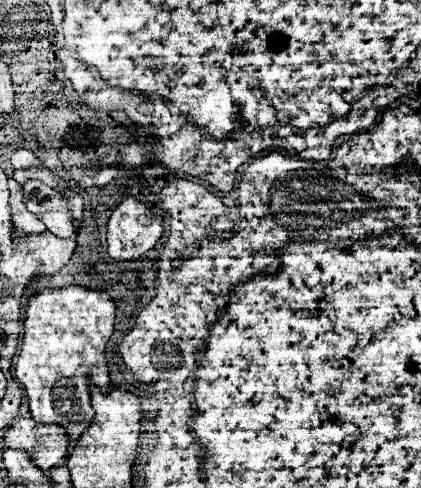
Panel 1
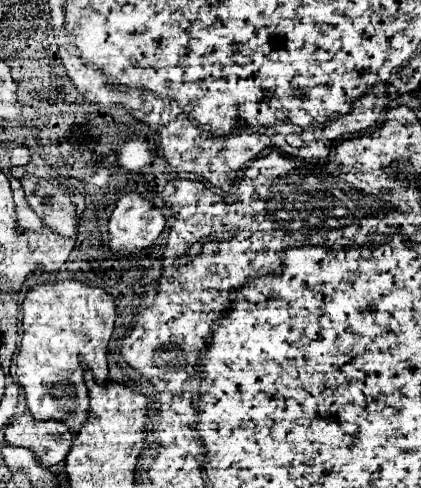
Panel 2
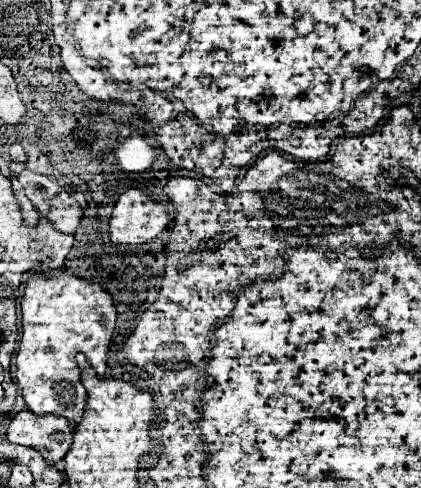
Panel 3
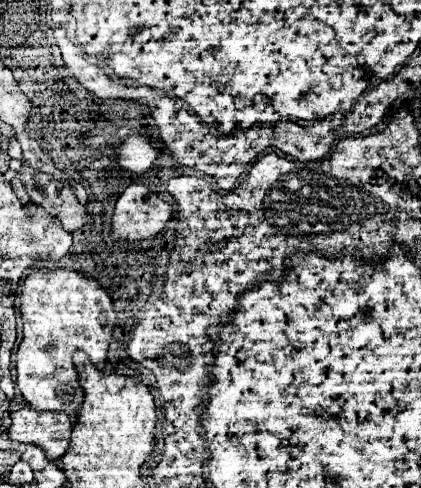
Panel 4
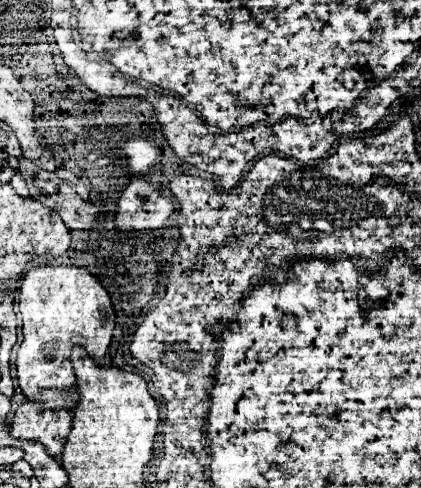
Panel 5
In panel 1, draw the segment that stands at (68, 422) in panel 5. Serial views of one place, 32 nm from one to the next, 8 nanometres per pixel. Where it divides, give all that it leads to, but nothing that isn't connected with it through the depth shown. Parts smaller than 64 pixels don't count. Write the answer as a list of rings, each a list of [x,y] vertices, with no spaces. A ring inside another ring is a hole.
[[[18,418],[4,432],[4,448],[28,452],[40,470],[54,468],[68,454],[68,434],[56,424],[36,424],[30,418]]]

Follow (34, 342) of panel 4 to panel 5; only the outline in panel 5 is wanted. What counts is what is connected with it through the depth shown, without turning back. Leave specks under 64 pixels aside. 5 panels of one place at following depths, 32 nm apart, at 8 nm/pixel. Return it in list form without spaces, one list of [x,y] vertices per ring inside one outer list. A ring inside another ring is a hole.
[[[34,266],[24,276],[13,307],[24,322],[24,342],[18,348],[16,358],[18,388],[40,408],[72,410],[78,404],[78,388],[76,374],[70,364],[70,352],[74,346],[82,346],[96,362],[106,356],[106,344],[110,344],[116,324],[116,311],[110,294],[84,268]],[[102,322],[106,324],[106,332],[94,332]]]

